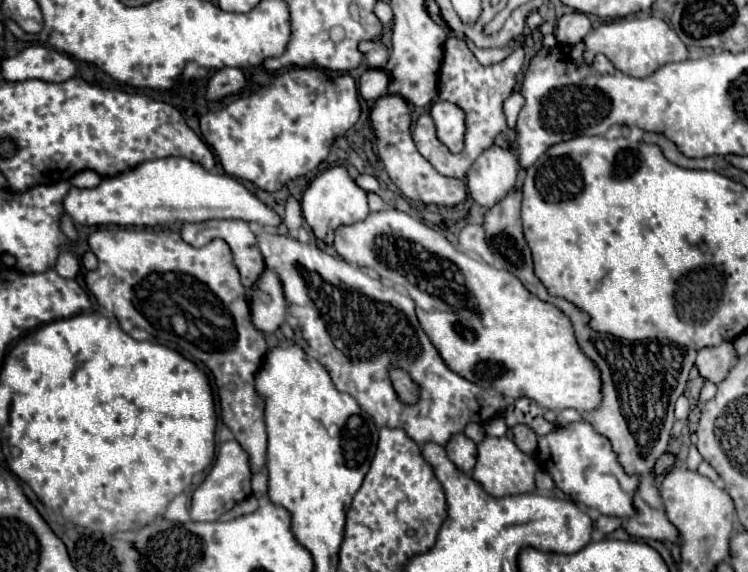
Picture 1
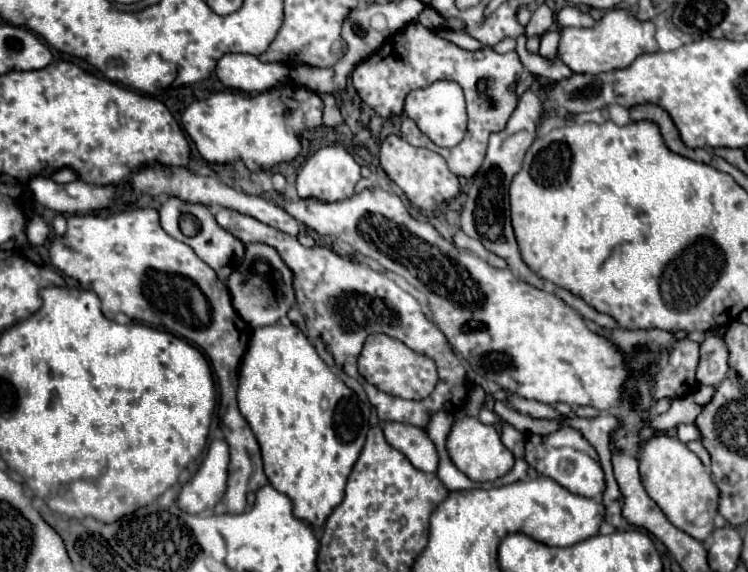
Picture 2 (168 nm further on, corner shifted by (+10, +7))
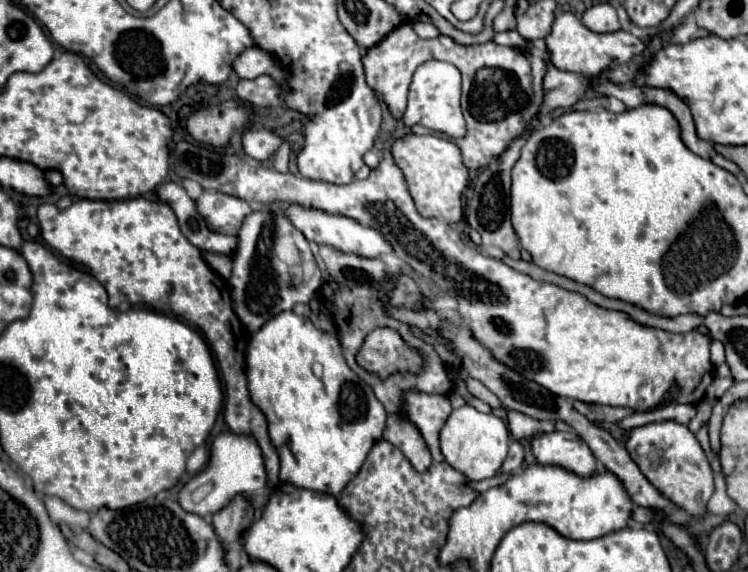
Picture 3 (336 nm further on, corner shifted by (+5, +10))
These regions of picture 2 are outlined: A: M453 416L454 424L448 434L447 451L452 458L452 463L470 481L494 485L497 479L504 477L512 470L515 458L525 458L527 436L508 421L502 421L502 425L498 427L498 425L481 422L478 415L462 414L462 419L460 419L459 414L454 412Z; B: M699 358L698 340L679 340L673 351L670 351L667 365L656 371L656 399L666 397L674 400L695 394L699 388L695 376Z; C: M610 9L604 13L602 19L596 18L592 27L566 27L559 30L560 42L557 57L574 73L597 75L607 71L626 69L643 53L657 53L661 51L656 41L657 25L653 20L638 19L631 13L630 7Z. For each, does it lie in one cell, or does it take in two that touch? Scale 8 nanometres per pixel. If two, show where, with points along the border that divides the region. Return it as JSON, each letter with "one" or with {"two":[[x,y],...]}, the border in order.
{"A":{"two":[[499,427],[501,441],[515,457]]},"B":"one","C":"one"}

